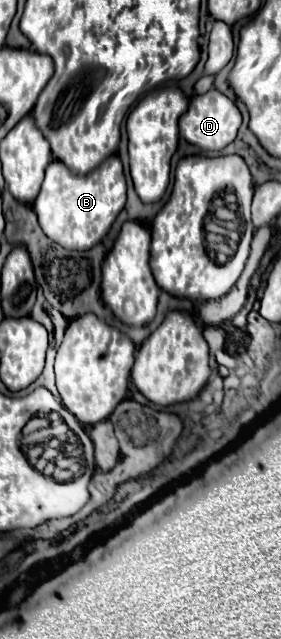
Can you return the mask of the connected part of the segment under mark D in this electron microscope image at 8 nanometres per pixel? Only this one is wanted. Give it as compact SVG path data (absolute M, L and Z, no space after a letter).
M210 88L206 94L192 96L190 106L186 114L182 114L178 124L180 124L180 136L186 138L190 144L202 150L222 150L226 144L230 144L236 138L236 132L242 124L242 116L230 98L226 98L216 88Z

